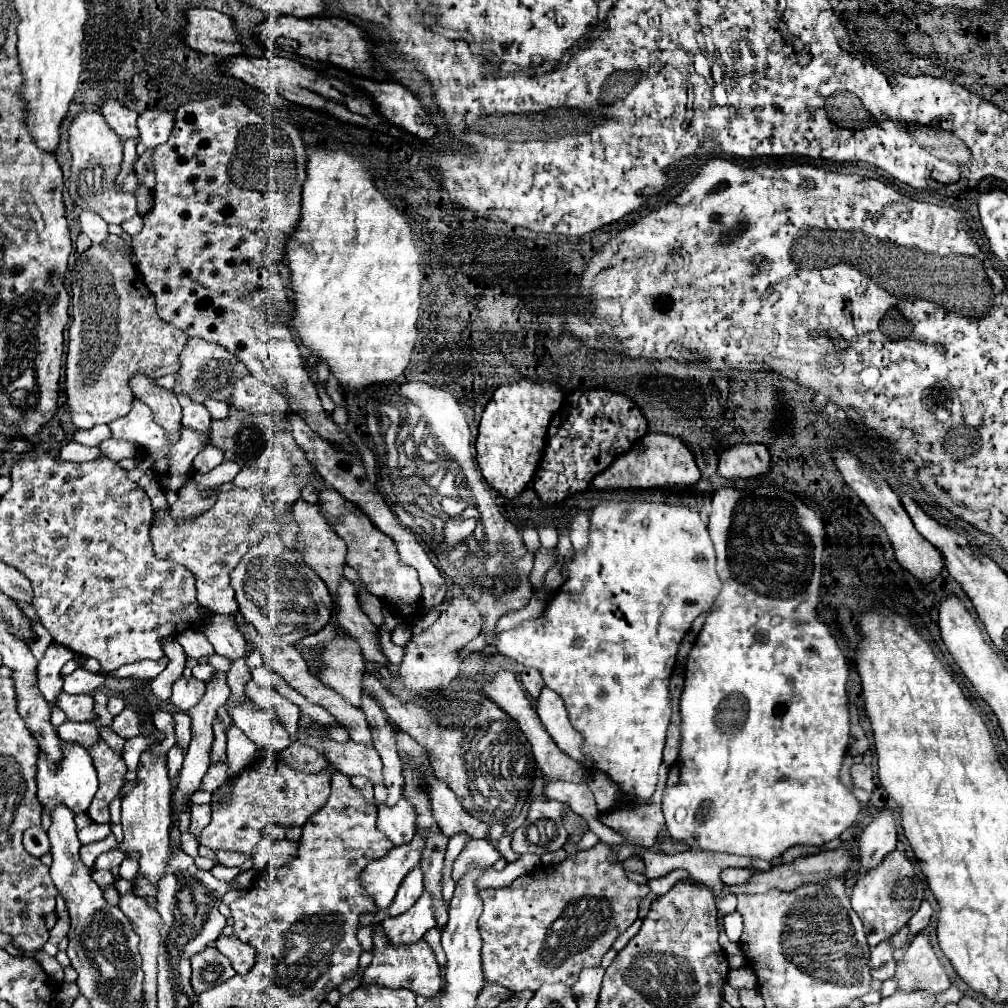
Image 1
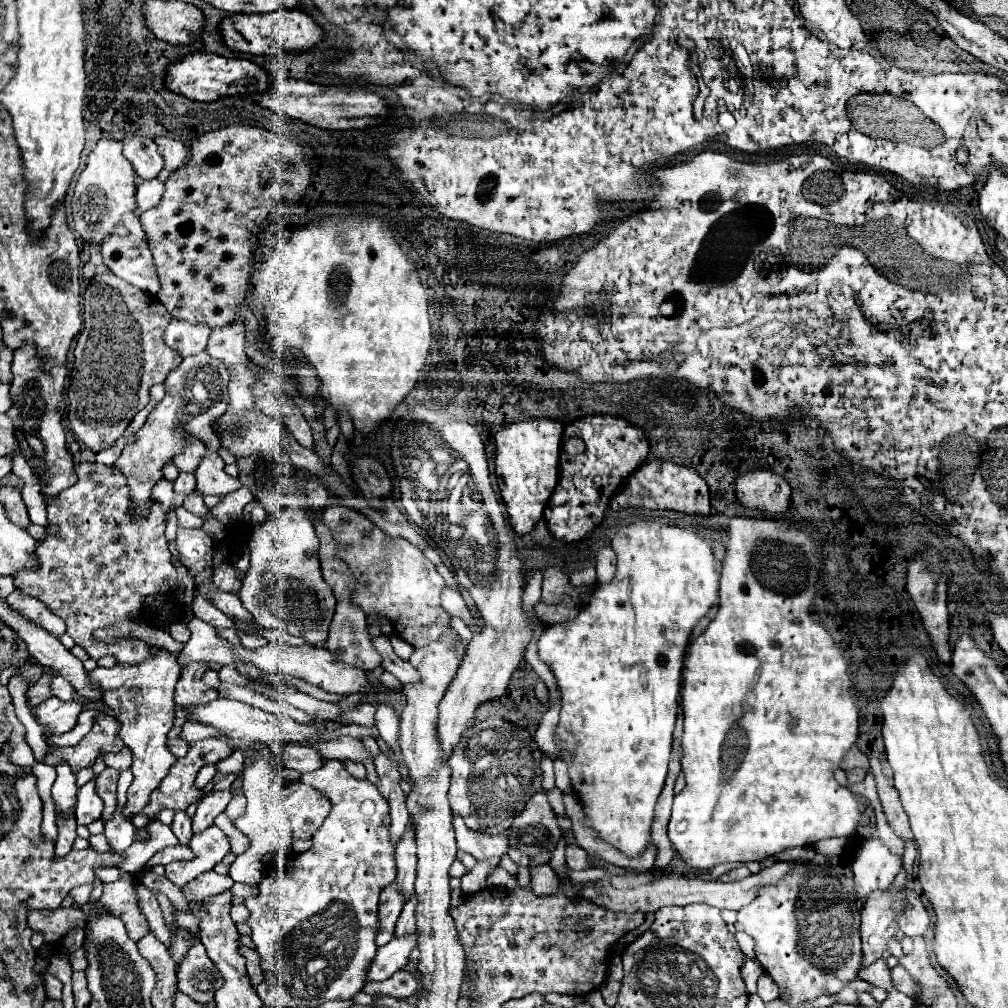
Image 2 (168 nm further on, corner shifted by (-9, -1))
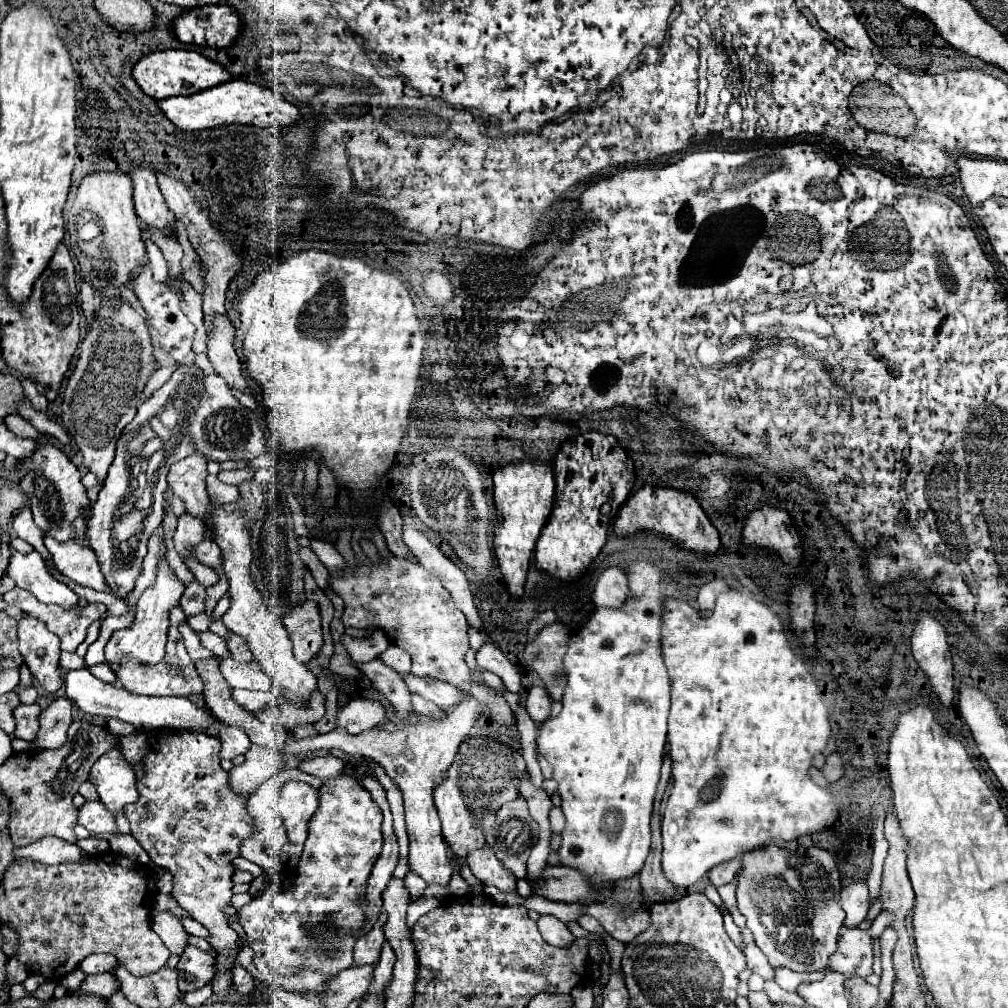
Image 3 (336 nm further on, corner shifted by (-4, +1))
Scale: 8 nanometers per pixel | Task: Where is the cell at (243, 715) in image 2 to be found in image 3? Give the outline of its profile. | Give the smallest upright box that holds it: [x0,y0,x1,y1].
[64,668,252,760]

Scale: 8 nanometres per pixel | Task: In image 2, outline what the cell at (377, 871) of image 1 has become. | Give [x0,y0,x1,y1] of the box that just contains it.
[377,882,405,946]

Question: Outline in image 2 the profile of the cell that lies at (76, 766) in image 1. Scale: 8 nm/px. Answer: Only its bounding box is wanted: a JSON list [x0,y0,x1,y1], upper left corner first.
[75,780,103,824]

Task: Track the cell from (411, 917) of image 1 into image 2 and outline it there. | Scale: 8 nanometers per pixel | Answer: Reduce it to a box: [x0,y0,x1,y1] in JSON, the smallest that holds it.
[367,934,419,982]

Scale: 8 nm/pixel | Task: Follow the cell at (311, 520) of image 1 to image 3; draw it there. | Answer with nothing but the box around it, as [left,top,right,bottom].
[350,658,412,718]

